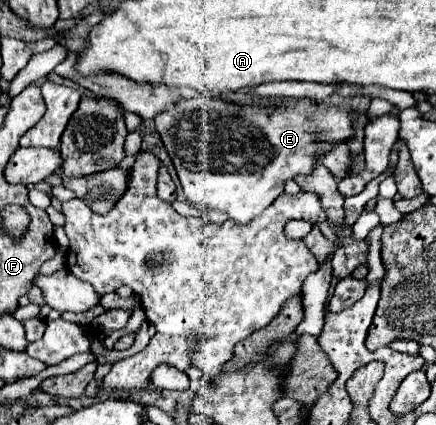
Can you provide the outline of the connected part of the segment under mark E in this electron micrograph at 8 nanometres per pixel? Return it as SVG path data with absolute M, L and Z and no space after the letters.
M198 94L178 100L168 110L156 114L154 126L172 158L186 200L194 206L222 210L238 224L248 224L284 192L288 180L294 180L298 174L312 174L320 156L354 136L354 116L354 110L320 106L314 100L298 100L290 108L262 108L232 104L222 94Z

